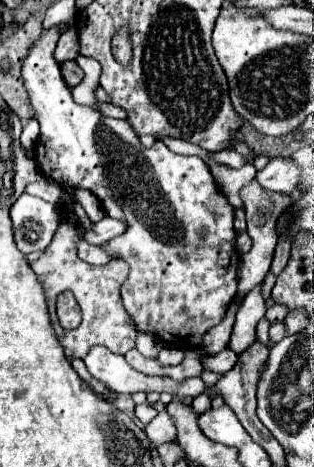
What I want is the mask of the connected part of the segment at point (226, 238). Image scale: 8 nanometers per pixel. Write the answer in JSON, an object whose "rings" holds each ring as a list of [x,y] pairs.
{"rings":[[[59,25],[45,29],[43,35],[31,45],[21,67],[35,119],[41,125],[39,141],[33,153],[37,169],[57,183],[89,189],[103,203],[103,209],[105,197],[113,197],[117,207],[107,209],[107,215],[123,219],[129,227],[123,237],[115,237],[101,247],[111,257],[121,257],[129,263],[129,277],[121,285],[121,297],[127,313],[133,317],[139,331],[157,335],[165,345],[197,349],[201,345],[201,337],[223,319],[237,291],[239,253],[235,251],[235,209],[229,205],[229,199],[221,193],[221,189],[217,189],[217,181],[199,157],[177,155],[167,149],[163,141],[155,141],[151,149],[145,149],[125,119],[105,117],[93,107],[75,103],[71,89],[61,77],[59,63],[53,57],[59,35]]]}

